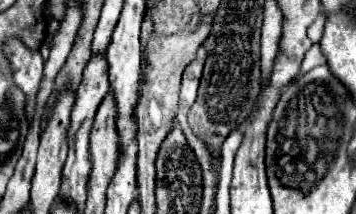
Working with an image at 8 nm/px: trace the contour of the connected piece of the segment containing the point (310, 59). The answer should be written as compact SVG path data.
M313 44L313 46L309 48L309 52L305 54L301 68L303 68L303 70L311 70L311 68L315 68L315 66L319 66L319 64L325 64L325 62L327 62L327 58L321 54L319 44Z

